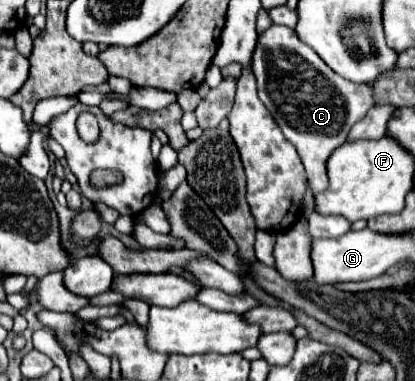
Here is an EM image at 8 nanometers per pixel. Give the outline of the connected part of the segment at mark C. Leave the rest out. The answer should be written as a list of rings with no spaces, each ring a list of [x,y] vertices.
[[[272,24],[258,36],[252,72],[258,82],[260,100],[302,158],[312,194],[324,192],[328,188],[328,156],[346,142],[350,128],[376,104],[372,100],[372,84],[354,84],[340,78],[292,28],[278,24]]]

